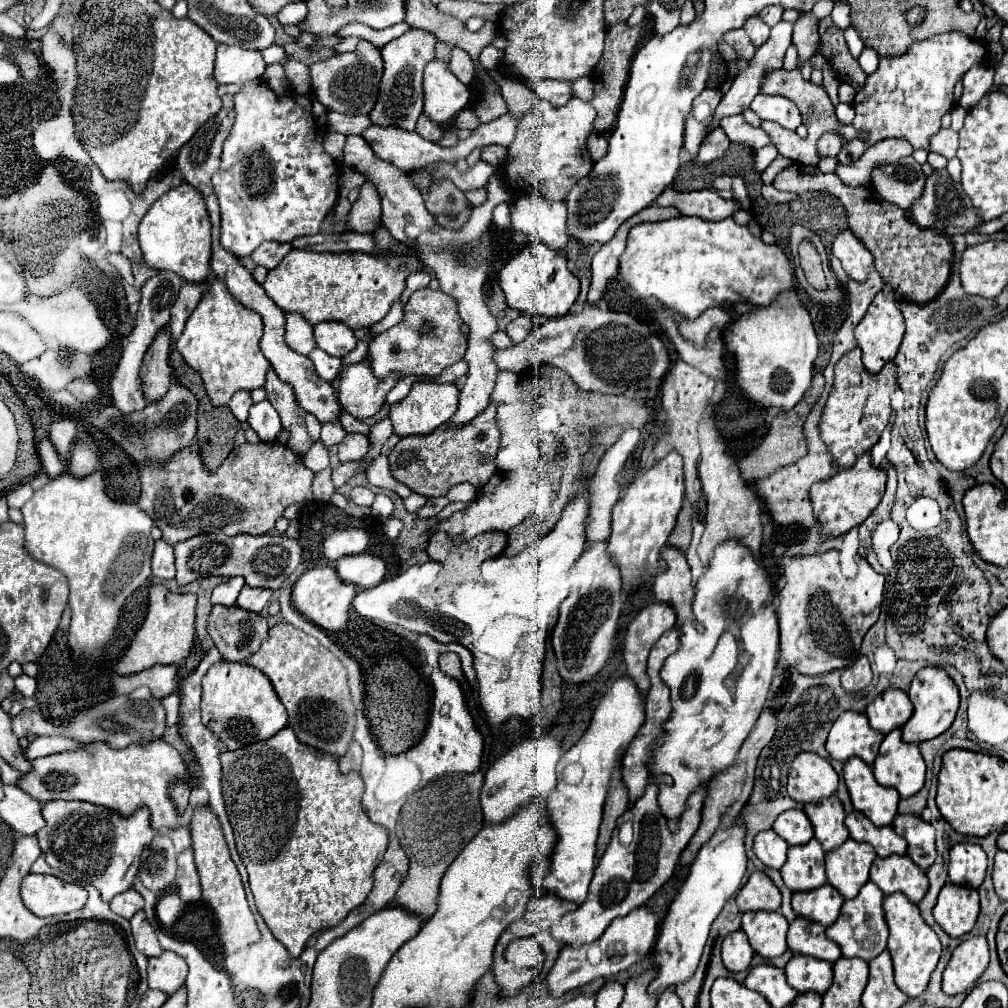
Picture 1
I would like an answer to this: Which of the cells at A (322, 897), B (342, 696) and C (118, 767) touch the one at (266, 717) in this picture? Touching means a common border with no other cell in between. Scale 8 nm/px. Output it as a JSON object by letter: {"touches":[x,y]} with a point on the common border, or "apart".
{"A":{"touches":[257,741]},"B":{"touches":[272,689]},"C":"apart"}

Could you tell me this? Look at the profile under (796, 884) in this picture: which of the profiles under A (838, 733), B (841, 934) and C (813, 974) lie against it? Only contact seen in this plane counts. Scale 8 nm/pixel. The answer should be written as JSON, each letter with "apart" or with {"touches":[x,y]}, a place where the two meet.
{"A":"apart","B":"apart","C":"apart"}

